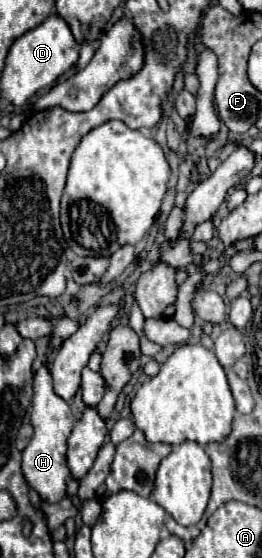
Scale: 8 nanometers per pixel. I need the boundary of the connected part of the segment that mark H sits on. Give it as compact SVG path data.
M43 363L33 377L33 403L31 403L31 425L33 425L33 437L23 451L23 475L25 481L37 489L43 501L47 503L59 503L65 497L65 481L69 477L69 467L65 461L67 453L67 437L71 435L71 429L75 425L75 415L69 407L69 403L53 391L53 381L49 373L49 363Z

